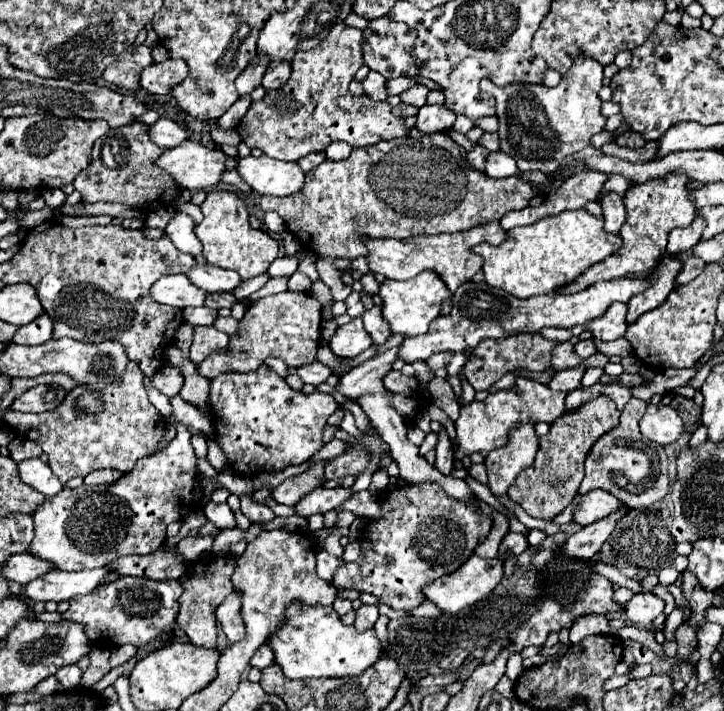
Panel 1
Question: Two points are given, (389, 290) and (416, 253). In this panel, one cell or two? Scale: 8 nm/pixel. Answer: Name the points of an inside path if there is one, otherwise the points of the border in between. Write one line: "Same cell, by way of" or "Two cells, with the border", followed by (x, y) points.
Two cells, with the border (387, 278), (408, 280), (417, 277), (422, 271), (432, 270), (438, 273), (453, 294)

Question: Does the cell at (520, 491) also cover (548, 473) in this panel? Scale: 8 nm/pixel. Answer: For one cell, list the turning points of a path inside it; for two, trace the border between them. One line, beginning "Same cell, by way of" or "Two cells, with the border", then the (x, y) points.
Same cell, by way of (535, 488)

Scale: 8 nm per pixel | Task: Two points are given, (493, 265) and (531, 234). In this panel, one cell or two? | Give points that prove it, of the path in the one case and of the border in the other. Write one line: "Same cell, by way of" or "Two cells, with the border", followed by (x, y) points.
Same cell, by way of (516, 253), (522, 236)

